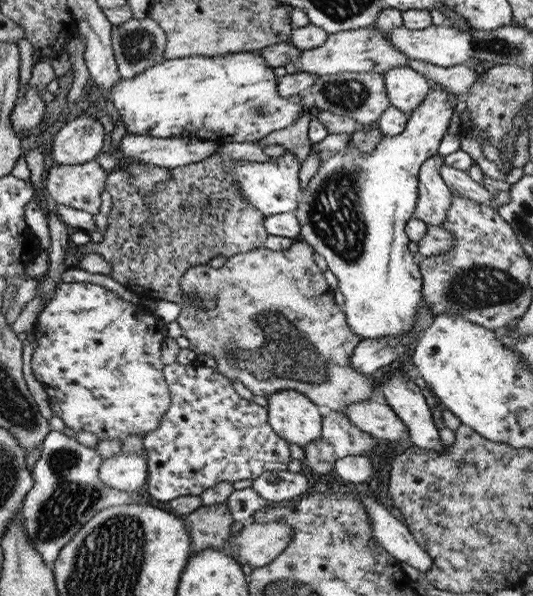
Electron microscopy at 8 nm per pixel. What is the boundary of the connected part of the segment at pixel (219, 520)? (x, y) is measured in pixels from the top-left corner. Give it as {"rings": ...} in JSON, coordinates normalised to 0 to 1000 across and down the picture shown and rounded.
{"rings":[[[424,841],[398,851],[379,847],[343,869],[358,901],[358,931],[386,921],[417,923],[424,906],[433,901],[432,884],[435,884],[437,869]]]}

